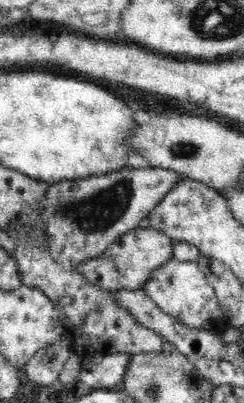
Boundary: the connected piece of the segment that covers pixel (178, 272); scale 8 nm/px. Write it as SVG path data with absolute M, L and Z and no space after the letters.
M168 260L168 263L151 272L142 289L162 312L173 316L186 328L213 331L214 325L221 319L222 311L215 290L208 284L197 261Z

